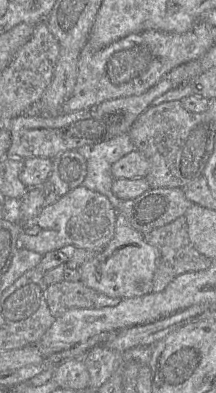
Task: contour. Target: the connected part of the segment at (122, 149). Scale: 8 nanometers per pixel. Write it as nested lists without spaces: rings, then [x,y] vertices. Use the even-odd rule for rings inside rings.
[[[129,134],[76,149],[87,162],[87,174],[83,186],[106,196],[117,211],[122,201],[112,192],[114,177],[111,168],[115,162],[135,150],[136,147]]]

